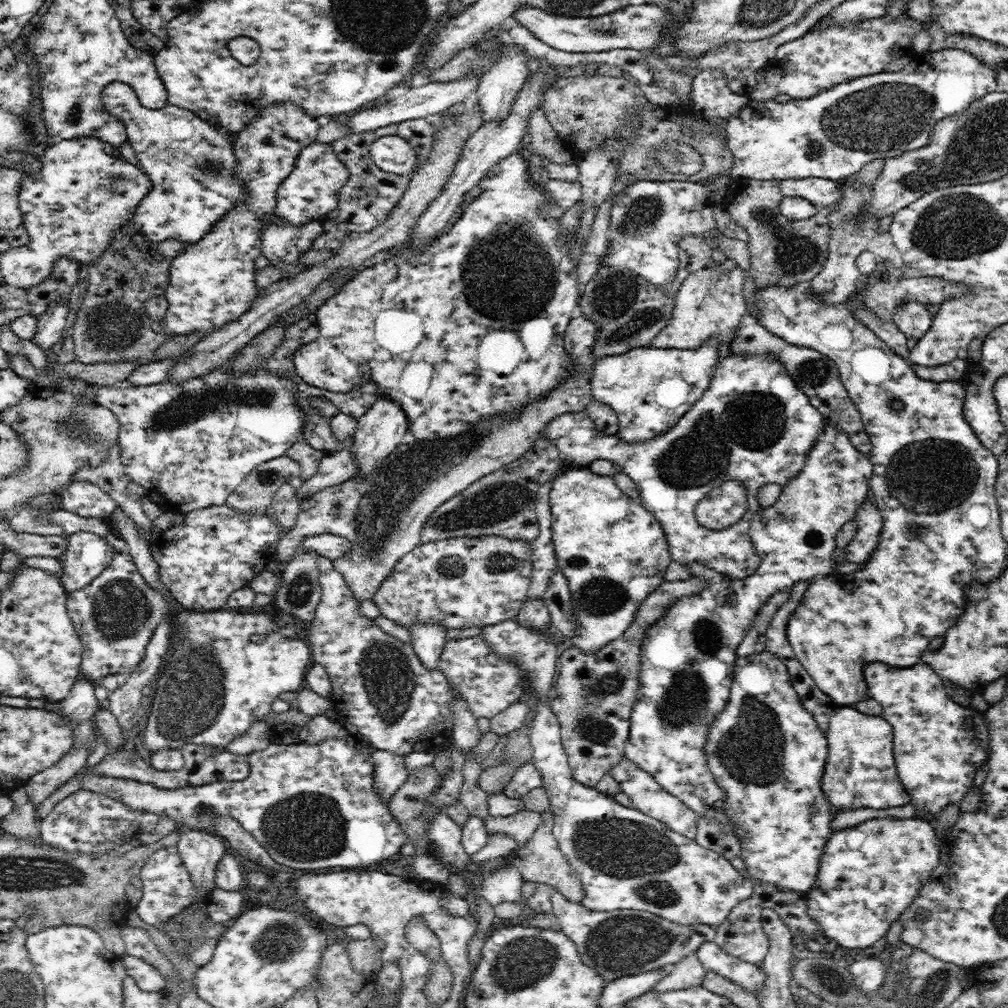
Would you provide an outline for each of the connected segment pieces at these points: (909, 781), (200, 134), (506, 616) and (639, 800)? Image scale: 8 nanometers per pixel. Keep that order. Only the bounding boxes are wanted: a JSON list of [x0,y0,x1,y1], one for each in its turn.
[[864,662,990,818],[102,82,247,246],[374,536,532,631],[609,755,697,838]]

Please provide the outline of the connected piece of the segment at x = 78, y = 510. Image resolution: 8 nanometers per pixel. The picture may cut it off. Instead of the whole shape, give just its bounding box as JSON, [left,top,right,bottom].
[61,481,118,518]

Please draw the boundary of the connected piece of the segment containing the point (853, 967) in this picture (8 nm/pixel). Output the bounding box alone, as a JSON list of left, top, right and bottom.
[848,957,888,994]

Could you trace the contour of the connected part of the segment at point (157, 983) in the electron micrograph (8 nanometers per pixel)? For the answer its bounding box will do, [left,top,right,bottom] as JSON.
[121,954,167,993]

